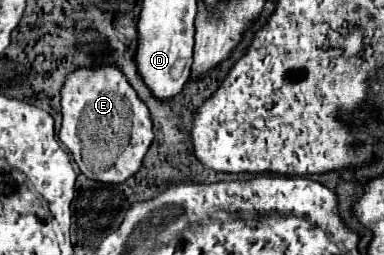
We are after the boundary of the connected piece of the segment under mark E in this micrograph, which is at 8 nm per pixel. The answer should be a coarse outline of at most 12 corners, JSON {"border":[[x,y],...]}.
{"border":[[118,68],[70,72],[60,140],[86,178],[126,182],[152,144]]}

